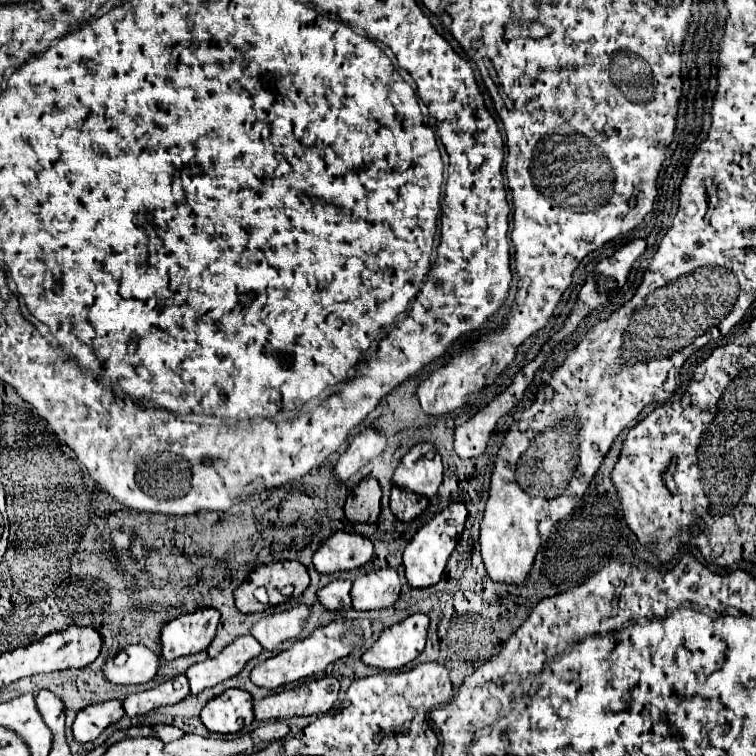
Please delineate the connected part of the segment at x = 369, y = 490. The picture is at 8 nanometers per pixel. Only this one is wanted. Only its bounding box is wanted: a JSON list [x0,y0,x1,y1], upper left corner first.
[346,477,380,523]

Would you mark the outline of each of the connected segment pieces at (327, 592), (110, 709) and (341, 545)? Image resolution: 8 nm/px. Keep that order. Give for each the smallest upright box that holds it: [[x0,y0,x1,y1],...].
[[318,581,352,611],[72,701,124,743],[312,531,374,573]]

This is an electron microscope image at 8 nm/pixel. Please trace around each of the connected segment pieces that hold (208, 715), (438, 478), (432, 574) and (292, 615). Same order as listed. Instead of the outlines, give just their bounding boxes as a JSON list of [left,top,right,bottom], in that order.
[[200,689,254,733],[392,443,442,497],[404,503,468,587],[252,605,310,651]]

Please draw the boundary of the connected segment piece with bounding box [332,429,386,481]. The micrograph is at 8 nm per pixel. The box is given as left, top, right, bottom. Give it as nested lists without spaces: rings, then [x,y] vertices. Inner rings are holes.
[[[364,429],[344,451],[344,455],[338,459],[336,467],[332,469],[332,475],[340,481],[350,479],[354,473],[358,473],[370,459],[380,455],[386,447],[386,437],[376,433],[374,429]]]

